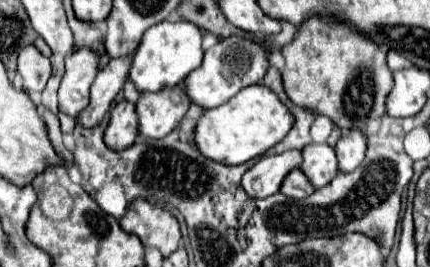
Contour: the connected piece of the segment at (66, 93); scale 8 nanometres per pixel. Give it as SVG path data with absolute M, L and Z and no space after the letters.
M77 49L65 57L65 73L59 85L59 111L77 117L89 103L89 87L97 75L95 49Z

